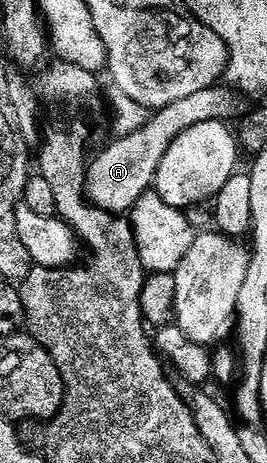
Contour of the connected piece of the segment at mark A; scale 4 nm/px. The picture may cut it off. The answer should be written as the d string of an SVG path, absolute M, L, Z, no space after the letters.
M229 85L199 89L199 93L191 93L191 97L183 101L175 101L154 110L149 123L143 125L138 132L114 138L114 143L107 144L94 159L92 156L88 164L85 194L88 195L90 203L99 209L110 211L113 215L124 216L132 212L133 206L154 186L163 153L171 149L171 141L175 141L179 133L191 129L191 125L199 125L203 121L232 120L238 114L236 93L238 94Z

